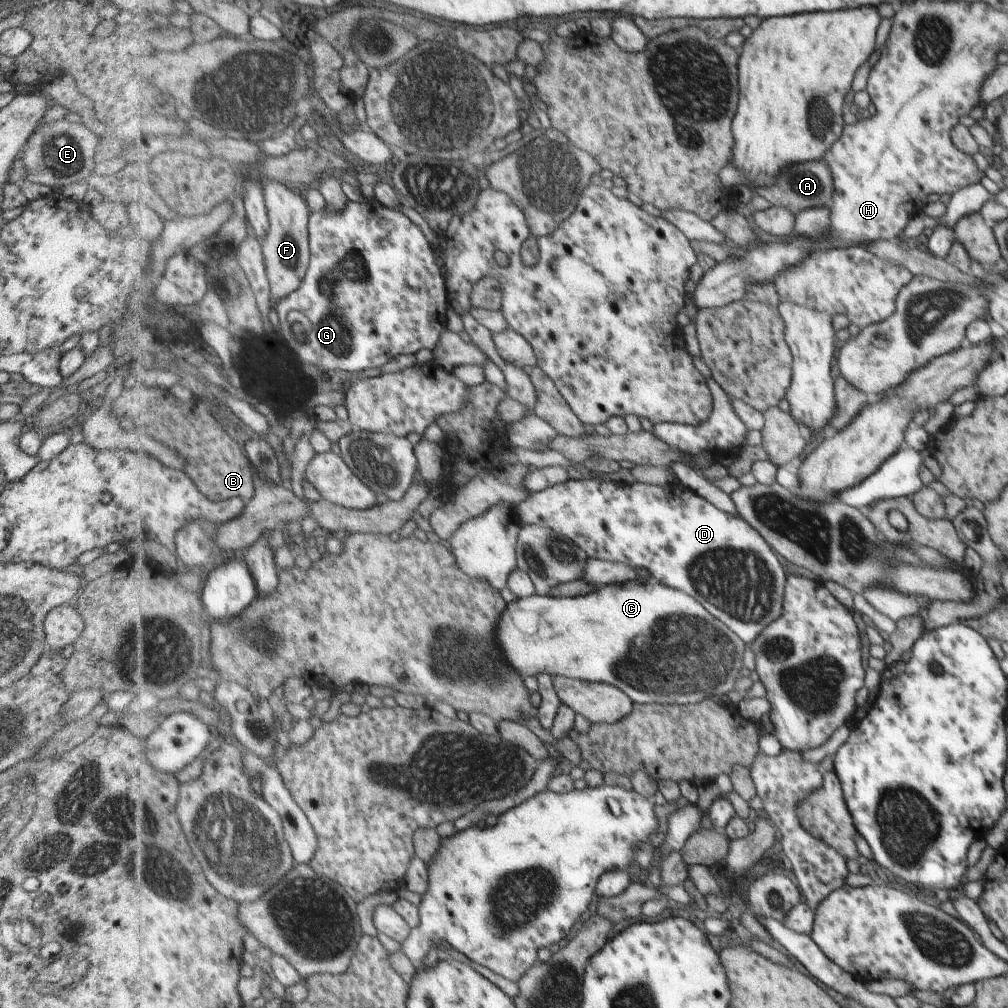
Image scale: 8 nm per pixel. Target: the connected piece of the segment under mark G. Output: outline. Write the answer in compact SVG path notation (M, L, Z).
M376 196L364 197L360 202L350 201L344 211L330 211L329 207L322 212L312 211L312 216L310 216L310 250L313 252L310 270L304 278L302 288L292 292L292 296L288 300L280 300L280 304L278 304L278 312L282 318L282 326L284 326L284 336L290 340L292 348L302 356L304 362L315 364L328 372L344 370L344 372L354 374L358 372L360 374L370 368L380 369L382 366L386 366L390 360L394 360L396 356L418 354L422 348L428 348L434 352L440 344L443 332L448 328L449 286L438 262L436 262L436 254L439 252L434 250L430 240L426 238L426 234L420 230L420 226L410 216L406 216L402 211L387 207Z

